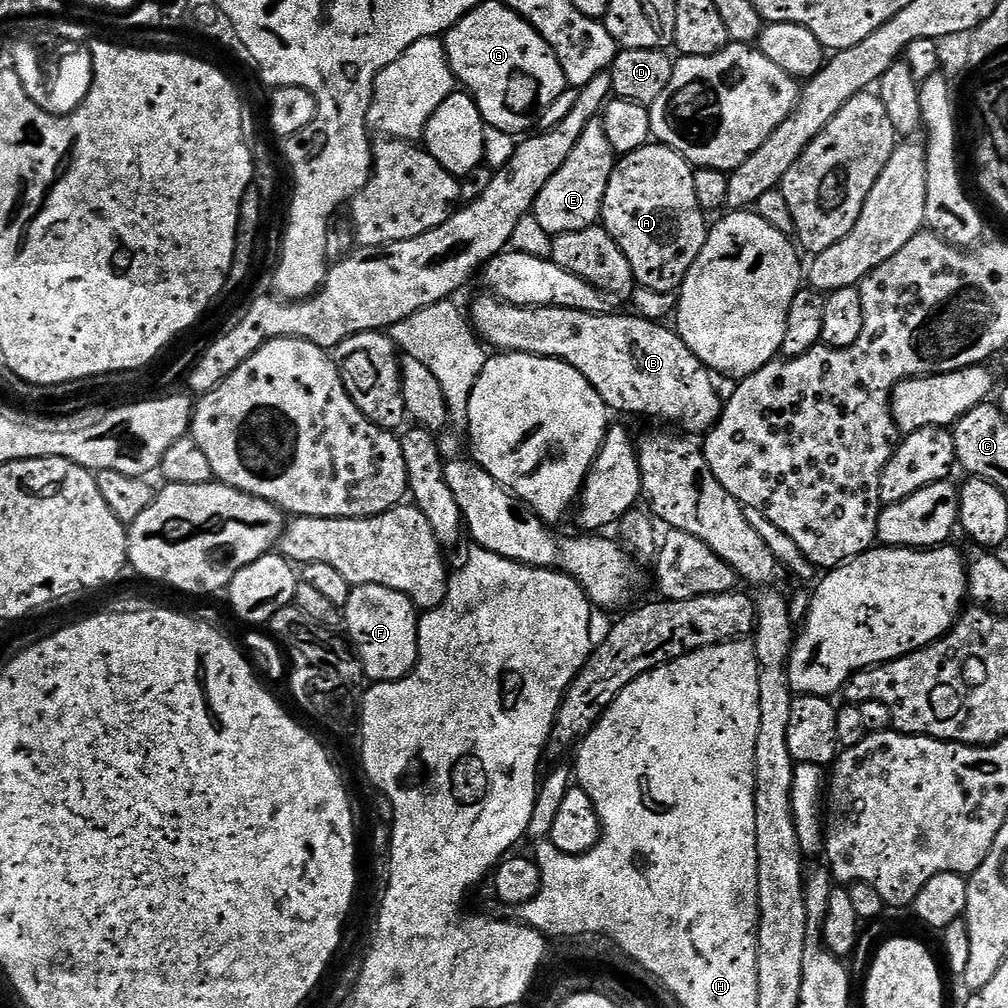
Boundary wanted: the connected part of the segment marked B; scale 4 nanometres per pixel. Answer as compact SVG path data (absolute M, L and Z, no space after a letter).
M491 294L483 295L478 297L472 304L470 323L475 328L476 335L480 337L485 345L491 346L493 344L496 347L493 349L500 352L525 352L526 354L534 354L535 356L551 356L553 360L565 360L570 366L574 366L574 370L578 370L578 374L582 374L586 378L586 382L590 382L594 386L594 390L600 395L602 402L608 405L613 413L629 412L632 416L657 416L660 420L669 420L672 424L681 424L685 428L683 431L688 434L696 434L692 432L700 432L699 434L707 433L708 429L713 428L716 421L720 419L722 396L716 393L715 382L717 383L717 381L714 379L713 373L708 371L708 367L698 359L694 354L694 350L690 350L690 346L686 346L686 342L682 342L680 335L671 327L654 320L645 320L639 314L631 314L632 316L612 316L613 314L579 312L578 310L562 310L561 308L519 308L513 304L505 304L504 301L497 300Z

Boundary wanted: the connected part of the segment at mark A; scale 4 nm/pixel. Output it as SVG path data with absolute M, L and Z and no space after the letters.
M649 142L643 148L634 150L630 154L619 157L616 162L616 169L610 174L610 182L606 186L606 198L604 199L604 210L602 213L602 227L609 232L610 235L618 242L618 246L622 250L622 254L626 254L626 258L630 262L630 266L636 275L636 283L639 287L649 288L655 292L675 293L680 285L684 283L686 274L690 270L690 266L694 266L694 262L698 258L698 254L702 254L702 246L706 242L710 231L710 224L707 224L706 214L698 206L698 197L694 194L694 168L684 157L677 154L672 148L666 147L659 142Z

